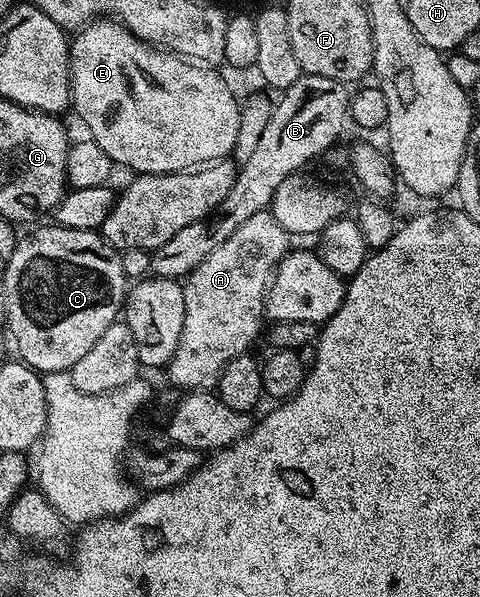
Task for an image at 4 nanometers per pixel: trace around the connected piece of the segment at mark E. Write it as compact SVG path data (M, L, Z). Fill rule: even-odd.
M100 17L87 24L86 27L76 30L70 40L71 48L71 107L79 114L81 122L87 126L86 134L105 153L109 153L112 164L128 167L131 173L141 175L171 175L174 171L189 171L196 165L210 165L216 161L223 161L234 152L237 141L237 129L239 128L240 100L235 100L231 87L218 75L218 70L207 65L200 65L194 61L188 61L180 56L172 55L158 47L138 39L128 27L110 18Z

